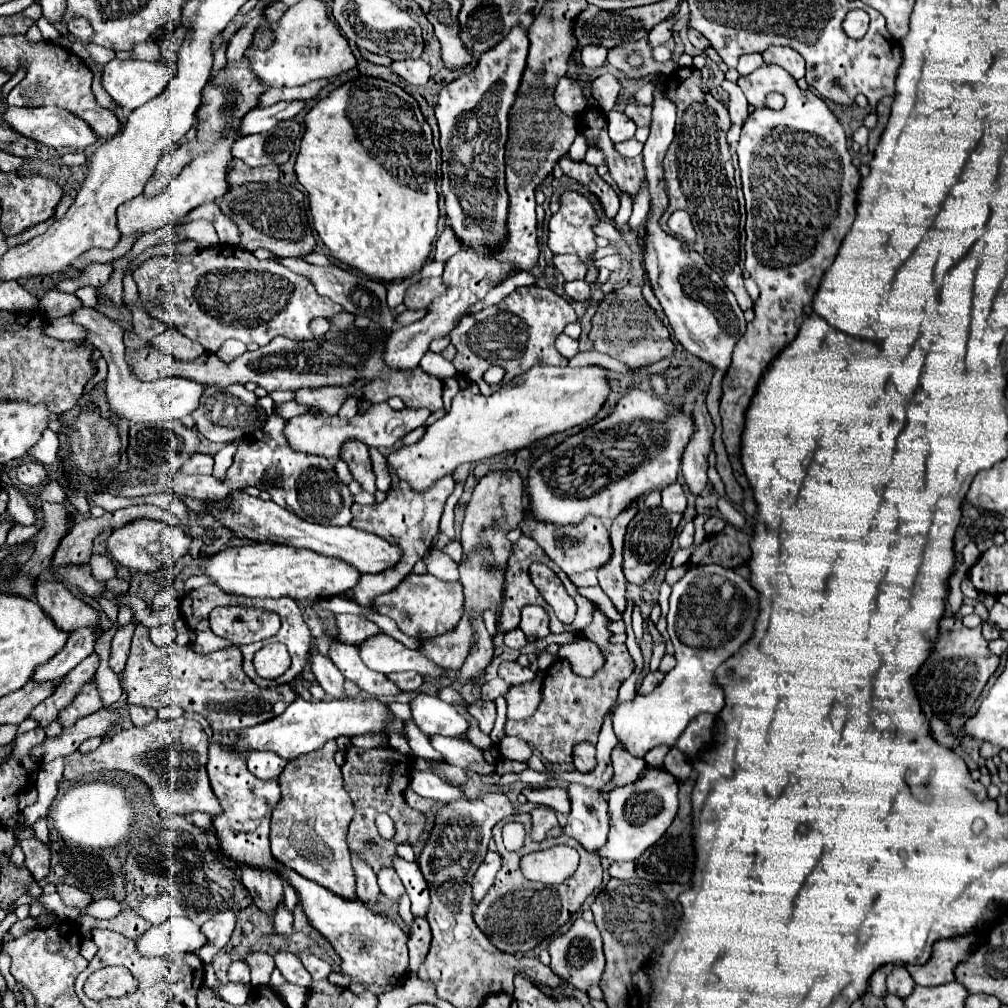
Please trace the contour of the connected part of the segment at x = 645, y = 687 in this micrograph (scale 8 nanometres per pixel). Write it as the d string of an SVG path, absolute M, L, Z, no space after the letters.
M649 672L649 674L645 674L641 686L637 688L637 694L649 694L661 680L663 680L661 672Z

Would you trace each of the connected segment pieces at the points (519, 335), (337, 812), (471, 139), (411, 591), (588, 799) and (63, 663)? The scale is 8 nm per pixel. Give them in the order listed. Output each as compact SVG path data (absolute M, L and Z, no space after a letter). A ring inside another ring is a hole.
M529 286L517 288L511 296L507 296L497 306L489 306L477 314L465 316L459 326L451 330L451 344L457 348L457 356L453 358L453 366L459 374L473 380L481 392L493 394L499 386L489 386L483 382L483 374L489 366L501 366L505 370L505 378L501 384L511 382L511 378L527 372L535 364L553 364L553 366L567 366L567 358L563 358L557 348L555 340L563 332L563 328L571 322L577 322L577 314L573 306L557 296L551 288ZM511 348L519 348L511 354Z
M329 740L323 748L287 762L283 774L279 776L281 800L273 808L269 842L271 842L273 858L279 864L283 864L285 868L291 868L291 870L303 874L305 868L301 868L301 866L311 866L313 882L317 882L345 898L355 898L355 876L353 876L353 868L351 868L351 860L349 860L349 846L347 846L347 828L353 818L353 802L351 802L349 794L343 790L343 776L341 776L341 768L335 764L335 752L337 752L336 741Z
M521 26L511 28L507 38L479 56L477 66L465 76L453 80L439 92L435 116L441 130L441 172L447 218L457 238L485 256L485 250L497 248L507 234L509 196L505 190L505 142L509 110L515 102L519 80L525 70L529 50L527 32Z
M411 572L395 590L377 596L373 610L393 618L403 634L429 640L451 632L459 616L463 616L463 586L459 586L459 582L441 582L431 574L419 576Z
M569 784L567 794L571 798L571 812L563 832L581 842L589 852L595 852L607 842L607 800L601 792L583 784Z
M93 628L75 630L69 636L65 648L57 656L53 656L47 664L37 668L33 680L45 682L45 680L67 676L83 658L87 658L93 652L93 644L95 644L97 636L99 636L99 632Z

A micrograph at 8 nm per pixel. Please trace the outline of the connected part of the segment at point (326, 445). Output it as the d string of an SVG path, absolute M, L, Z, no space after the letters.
M385 402L385 404L369 406L365 414L357 414L351 420L339 418L339 416L327 416L327 414L323 414L323 416L295 416L287 422L285 434L287 434L287 440L293 450L301 450L307 454L321 454L321 456L327 456L329 460L333 460L333 458L339 458L343 444L351 442L351 440L363 442L369 448L393 448L407 432L423 426L423 422L427 420L429 414L431 412L427 408L393 410Z

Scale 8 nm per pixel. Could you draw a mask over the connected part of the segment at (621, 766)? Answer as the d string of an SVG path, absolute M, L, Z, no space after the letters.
M613 748L611 754L611 762L613 762L613 780L601 790L601 792L609 792L611 788L617 786L625 786L637 780L639 772L645 768L645 760L643 758L633 758L625 748Z

